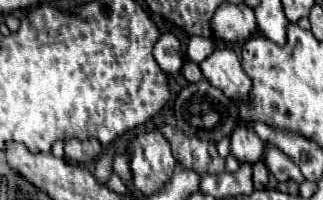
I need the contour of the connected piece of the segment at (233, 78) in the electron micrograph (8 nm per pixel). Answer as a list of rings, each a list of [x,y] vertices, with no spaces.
[[[216,48],[204,62],[200,62],[204,78],[220,88],[234,102],[248,102],[252,80],[242,70],[242,64],[232,48]]]

